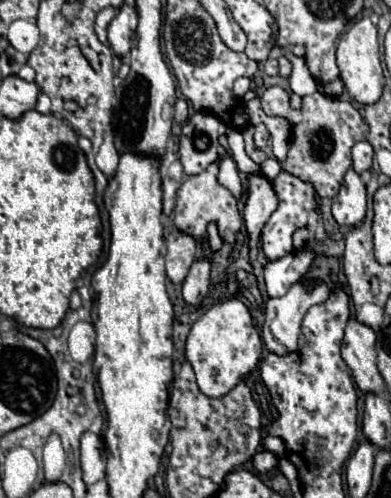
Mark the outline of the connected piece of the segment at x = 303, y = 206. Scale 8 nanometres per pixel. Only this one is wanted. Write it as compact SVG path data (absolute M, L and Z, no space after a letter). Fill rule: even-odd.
M281 172L273 180L273 186L275 186L275 192L279 196L279 208L273 212L273 216L269 218L269 222L265 224L263 234L261 234L261 248L263 248L263 254L265 254L267 262L275 262L275 260L287 256L289 252L293 252L293 234L299 228L307 226L309 212L317 210L317 204L319 204L319 198L317 198L317 192L315 192L313 184L293 176L289 172Z

